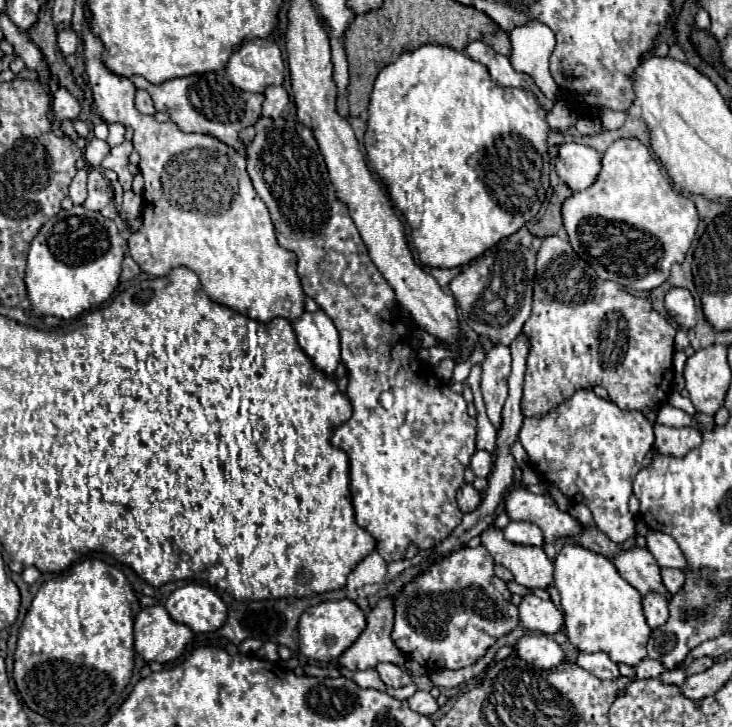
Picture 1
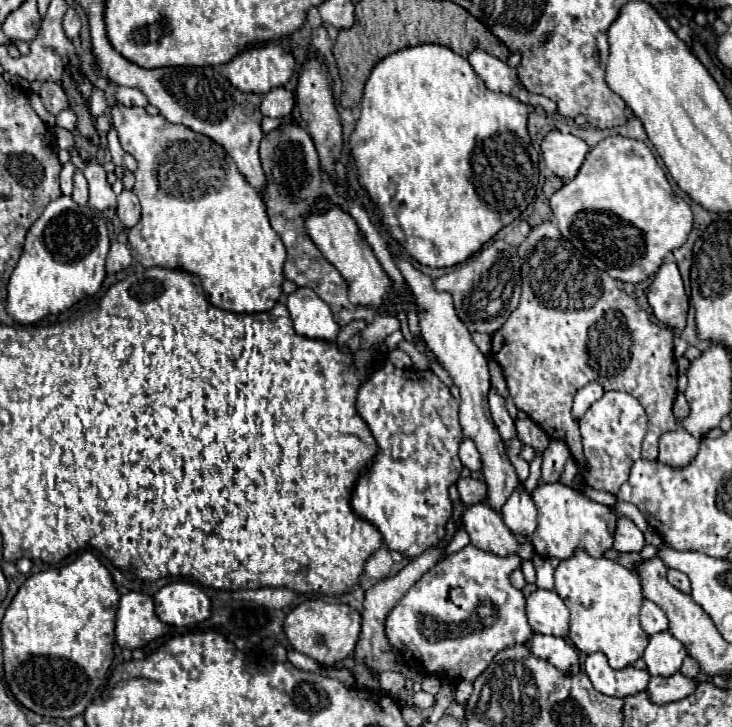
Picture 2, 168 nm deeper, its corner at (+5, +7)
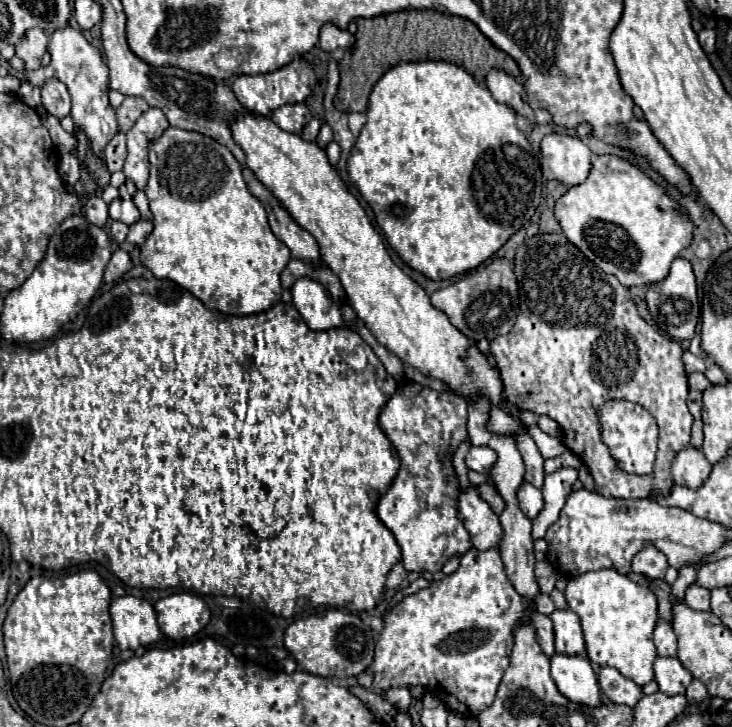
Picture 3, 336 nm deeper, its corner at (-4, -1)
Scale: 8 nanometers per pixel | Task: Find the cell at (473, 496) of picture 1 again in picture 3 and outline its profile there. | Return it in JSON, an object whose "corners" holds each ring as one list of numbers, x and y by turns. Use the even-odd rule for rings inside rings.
{"corners":[[486,483,478,485,478,495,492,507,492,511,494,511,496,515,502,513,502,509,504,509,504,501,502,501,502,497,498,495,498,491,496,491,492,485,486,485]]}

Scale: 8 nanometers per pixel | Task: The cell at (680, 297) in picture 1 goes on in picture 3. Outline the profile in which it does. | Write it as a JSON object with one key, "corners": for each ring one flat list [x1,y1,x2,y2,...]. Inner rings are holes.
{"corners":[[674,259,672,267,670,267,670,275,662,283,658,281,658,283,650,285,650,289,646,293,646,303,648,303,650,315,654,317,656,325,662,331,666,331,672,339,676,339,676,341,692,339,698,317,700,317,700,305,698,305,698,297,696,297,696,279,694,279,690,261]]}

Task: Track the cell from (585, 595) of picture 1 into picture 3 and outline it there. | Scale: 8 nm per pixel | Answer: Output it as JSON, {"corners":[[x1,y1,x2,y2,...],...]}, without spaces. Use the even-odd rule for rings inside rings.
{"corners":[[600,569,572,577,566,585,568,607,578,613,582,621,588,659,600,667,616,667,624,677,638,685,646,685,654,679,652,663,656,659,656,647,652,631,658,621,656,597,648,587,642,587,618,573,616,569]]}

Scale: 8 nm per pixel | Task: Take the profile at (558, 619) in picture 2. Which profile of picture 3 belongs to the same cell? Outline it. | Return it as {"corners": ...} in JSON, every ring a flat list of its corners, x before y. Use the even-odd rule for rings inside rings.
{"corners":[[554,609,550,615,554,623,554,645,558,653,582,655,584,637,580,627,580,617,572,609]]}

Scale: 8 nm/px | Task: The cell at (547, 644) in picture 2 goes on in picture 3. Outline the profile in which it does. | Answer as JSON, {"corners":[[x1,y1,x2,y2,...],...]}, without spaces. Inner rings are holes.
{"corners":[[552,655,552,679,560,693,574,703,600,705,600,685,586,655]]}

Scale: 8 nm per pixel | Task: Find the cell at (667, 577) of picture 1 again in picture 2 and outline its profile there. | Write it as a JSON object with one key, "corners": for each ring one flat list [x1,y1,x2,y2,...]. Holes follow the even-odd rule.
{"corners":[[669,569,669,571,667,571,667,579,669,579,669,583,671,583,673,587,677,587,679,591,691,593,691,581,689,581,689,577,687,577,685,573,681,573,681,571,677,571,677,569]]}

